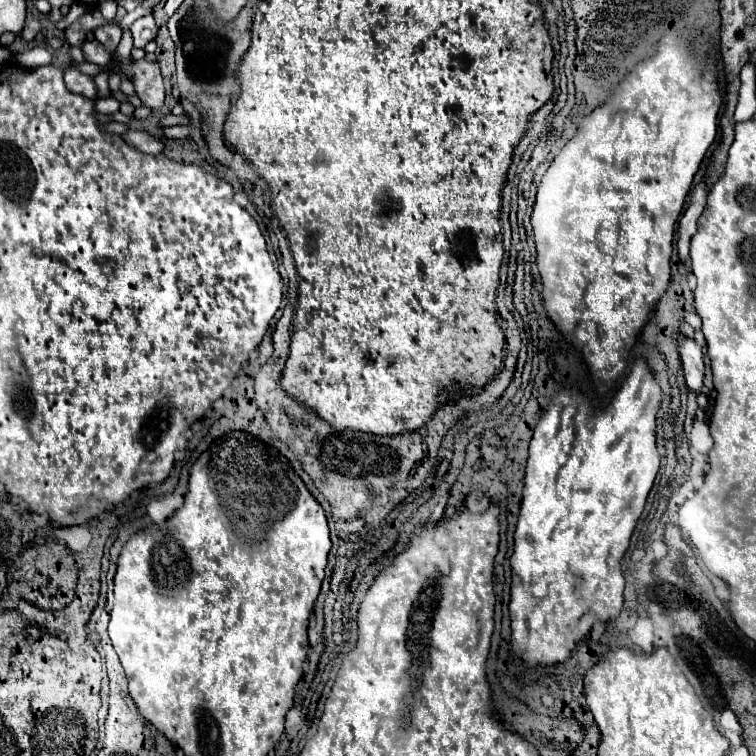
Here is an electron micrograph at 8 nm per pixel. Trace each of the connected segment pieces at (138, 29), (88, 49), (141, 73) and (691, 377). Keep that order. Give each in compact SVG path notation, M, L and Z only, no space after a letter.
M144 16L130 26L130 32L132 32L132 38L134 38L134 48L144 48L150 40L156 38L158 26L154 24L152 16Z
M84 42L82 50L84 50L86 60L94 62L98 66L106 66L110 62L110 58L112 58L112 52L106 46L102 46L100 42Z
M124 62L126 70L130 70L132 74L132 82L136 86L136 94L140 96L140 100L144 102L144 106L150 108L162 108L164 98L166 98L166 90L164 90L164 80L162 74L158 70L156 62Z
M686 338L680 346L680 356L688 388L700 392L704 386L704 350L694 340Z

